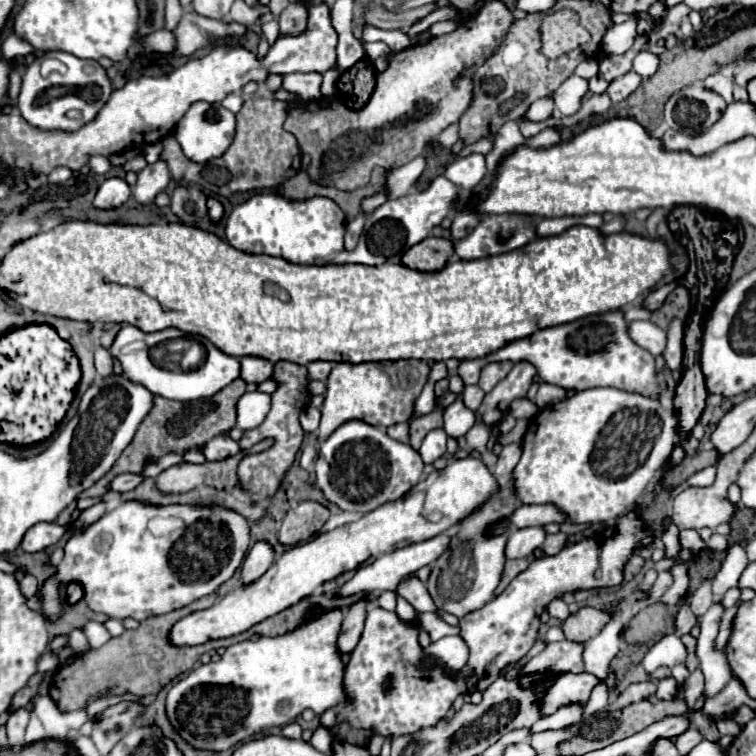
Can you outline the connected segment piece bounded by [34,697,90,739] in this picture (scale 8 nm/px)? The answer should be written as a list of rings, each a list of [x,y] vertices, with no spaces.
[[[40,697],[36,701],[36,709],[34,711],[36,711],[38,719],[42,721],[42,725],[44,725],[44,729],[46,729],[50,739],[66,739],[68,729],[72,729],[72,727],[80,729],[86,723],[88,705],[90,703],[86,703],[84,707],[76,709],[72,713],[64,713],[62,715],[62,711],[56,707],[56,703],[50,697]]]

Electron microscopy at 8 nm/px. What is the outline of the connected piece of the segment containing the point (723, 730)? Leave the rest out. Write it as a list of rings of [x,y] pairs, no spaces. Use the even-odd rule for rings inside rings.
[[[718,719],[716,725],[718,725],[720,735],[738,735],[738,733],[740,733],[738,723],[732,721],[732,719]]]

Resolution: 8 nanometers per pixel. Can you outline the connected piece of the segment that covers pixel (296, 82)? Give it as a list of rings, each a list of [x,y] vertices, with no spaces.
[[[284,75],[282,89],[302,95],[304,101],[320,99],[322,75]]]

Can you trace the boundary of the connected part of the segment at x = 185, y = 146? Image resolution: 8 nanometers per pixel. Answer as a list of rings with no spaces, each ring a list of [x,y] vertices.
[[[194,103],[188,113],[174,127],[174,139],[180,143],[184,155],[194,163],[208,163],[226,153],[236,133],[236,115],[222,103]]]

